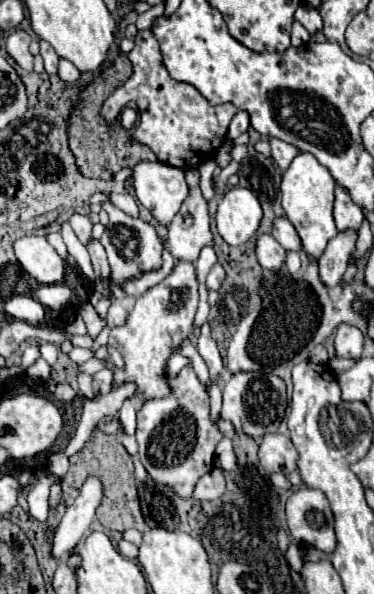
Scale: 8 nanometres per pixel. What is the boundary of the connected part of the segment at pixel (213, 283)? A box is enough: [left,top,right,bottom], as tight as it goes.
[206,265,224,291]

